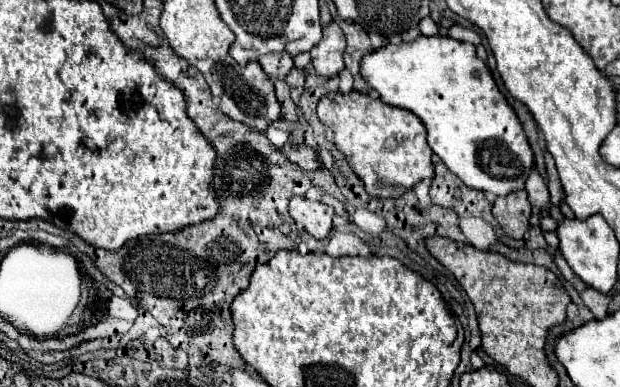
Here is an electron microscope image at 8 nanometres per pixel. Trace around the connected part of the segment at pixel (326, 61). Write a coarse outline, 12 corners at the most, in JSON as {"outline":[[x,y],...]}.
{"outline":[[336,22],[322,28],[322,40],[310,50],[316,72],[338,74],[346,48]]}

